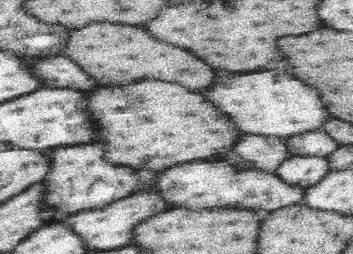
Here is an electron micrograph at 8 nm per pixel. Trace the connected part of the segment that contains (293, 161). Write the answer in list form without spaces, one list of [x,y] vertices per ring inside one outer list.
[[[290,156],[284,158],[273,173],[288,185],[305,188],[316,183],[328,170],[324,157]]]

